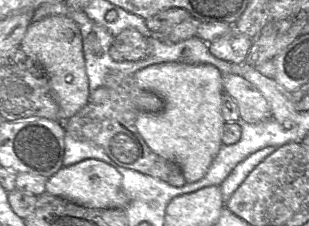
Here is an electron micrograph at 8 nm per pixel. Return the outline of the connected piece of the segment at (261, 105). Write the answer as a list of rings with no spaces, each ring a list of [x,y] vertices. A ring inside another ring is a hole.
[[[222,75],[224,94],[231,96],[237,103],[241,122],[258,123],[272,117],[271,109],[257,88],[244,78]]]

